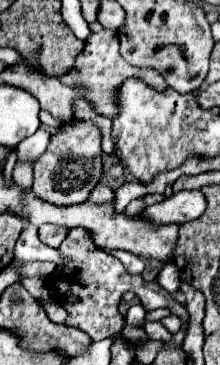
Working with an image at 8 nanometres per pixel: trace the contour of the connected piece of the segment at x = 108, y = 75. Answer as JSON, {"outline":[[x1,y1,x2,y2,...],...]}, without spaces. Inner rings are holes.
{"outline":[[103,29,103,31,91,33,87,37,83,53,79,53,79,57,75,59,75,65,69,69,69,73,59,77,59,81,67,83,69,87,81,89,83,99,93,107,95,113,113,119,119,115,119,89,121,89,123,81,129,77,143,81,145,85,153,87,155,91,167,89,167,83,163,81,163,75,159,71,155,71,151,67,135,67,135,65,129,65,127,61,123,61,121,53,119,53,119,39,117,39,115,31]]}

